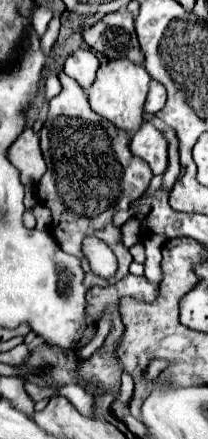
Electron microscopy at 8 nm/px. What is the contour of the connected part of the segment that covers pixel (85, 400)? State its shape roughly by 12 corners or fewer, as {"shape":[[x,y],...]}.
{"shape":[[63,386],[69,398],[83,416],[95,416],[95,400],[81,386]]}

